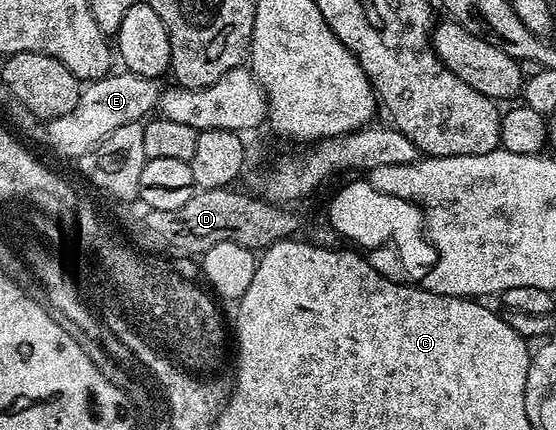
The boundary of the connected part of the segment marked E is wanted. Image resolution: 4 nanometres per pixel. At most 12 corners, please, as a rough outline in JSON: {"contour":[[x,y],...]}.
{"contour":[[92,80],[44,124],[55,154],[80,160],[158,106],[158,80]]}

